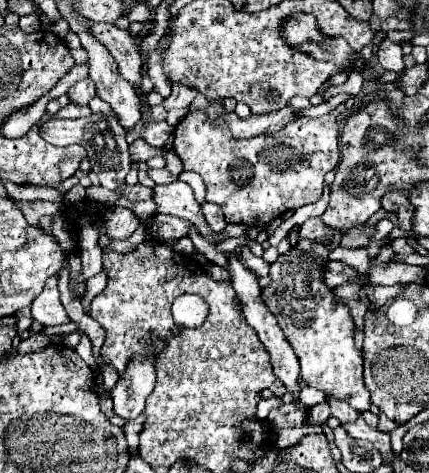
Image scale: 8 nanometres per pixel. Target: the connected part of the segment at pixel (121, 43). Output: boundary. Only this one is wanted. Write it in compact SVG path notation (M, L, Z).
M88 19L88 33L96 37L116 59L120 73L124 79L134 83L136 91L140 87L140 53L136 51L136 41L126 31L110 25L110 23L96 23Z

